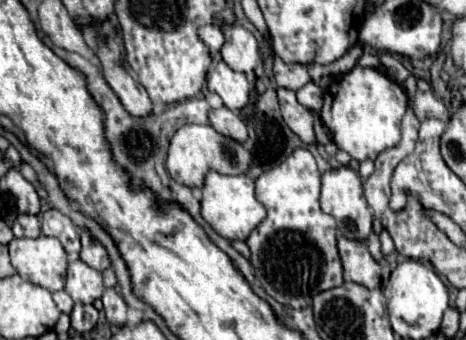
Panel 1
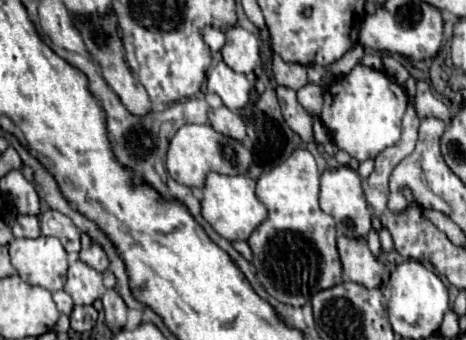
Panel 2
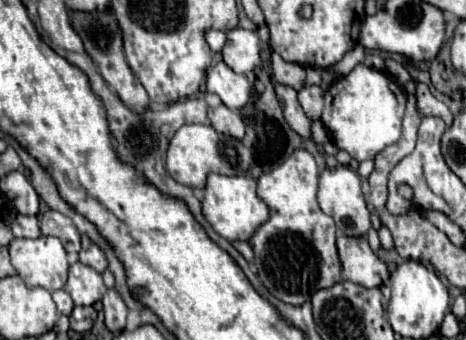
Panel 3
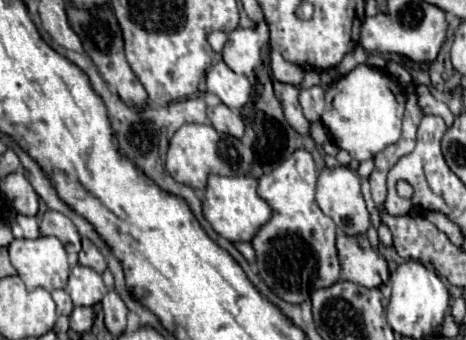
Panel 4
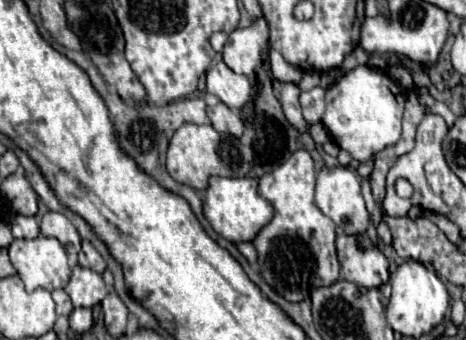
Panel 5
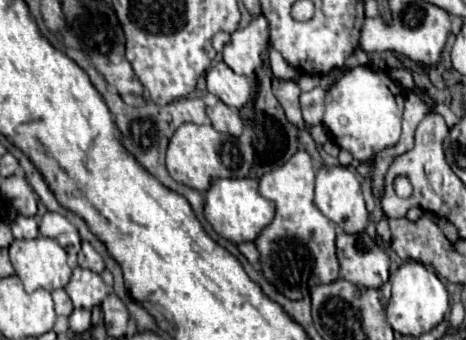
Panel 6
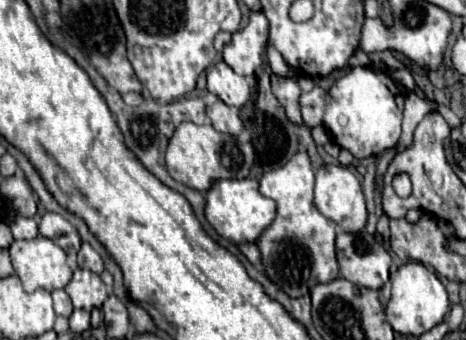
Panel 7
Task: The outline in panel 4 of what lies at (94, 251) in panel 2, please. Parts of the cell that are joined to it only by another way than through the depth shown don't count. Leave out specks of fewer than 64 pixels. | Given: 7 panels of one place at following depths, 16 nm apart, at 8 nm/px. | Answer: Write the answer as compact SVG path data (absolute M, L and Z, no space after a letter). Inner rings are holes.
M82 238L82 250L80 250L80 260L78 262L96 270L96 272L100 272L100 274L106 270L104 256L98 252L98 248L88 238Z

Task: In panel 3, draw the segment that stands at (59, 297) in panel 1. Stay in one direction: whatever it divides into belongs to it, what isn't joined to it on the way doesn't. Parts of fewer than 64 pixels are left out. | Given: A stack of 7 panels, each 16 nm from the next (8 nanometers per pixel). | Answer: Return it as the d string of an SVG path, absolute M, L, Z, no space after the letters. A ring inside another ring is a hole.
M54 290L54 292L52 292L52 298L54 298L54 302L56 302L60 314L66 314L66 316L68 316L68 314L72 312L72 308L74 308L72 298L70 298L64 290Z

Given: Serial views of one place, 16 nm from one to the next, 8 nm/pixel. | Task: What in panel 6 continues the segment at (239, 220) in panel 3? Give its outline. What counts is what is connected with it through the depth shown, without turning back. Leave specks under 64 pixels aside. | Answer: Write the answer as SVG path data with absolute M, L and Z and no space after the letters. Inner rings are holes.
M216 178L206 192L204 216L226 240L234 244L254 242L258 234L272 222L274 204L258 192L258 180L254 178Z

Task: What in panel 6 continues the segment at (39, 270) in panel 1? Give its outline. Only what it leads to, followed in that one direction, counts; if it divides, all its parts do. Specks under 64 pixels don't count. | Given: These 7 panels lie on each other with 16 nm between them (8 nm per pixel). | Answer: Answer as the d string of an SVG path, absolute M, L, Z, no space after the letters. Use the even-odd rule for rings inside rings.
M38 236L32 240L14 240L10 246L10 260L28 292L36 288L48 292L64 288L72 276L64 248L52 238Z

